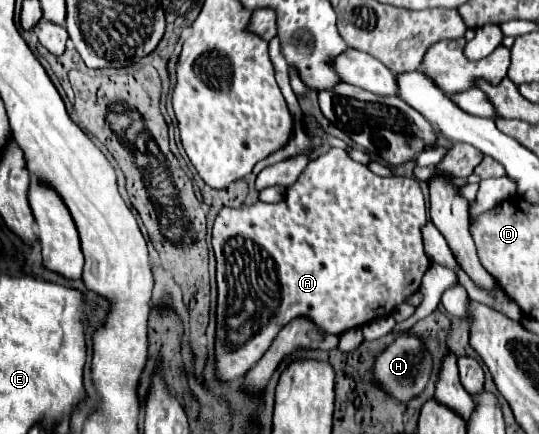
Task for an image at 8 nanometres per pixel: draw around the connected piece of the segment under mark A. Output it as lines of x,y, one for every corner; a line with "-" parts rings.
331,148
325,154
313,158
307,164
307,168
303,170
303,174
299,176
299,180
287,188
287,196
279,204
265,204
265,202
257,200
253,206
239,208
239,210
223,208
217,214
215,224
213,224
213,250
215,250
215,258
217,258
217,328
215,328
215,348
213,348
215,378
219,382
227,384
227,382
235,382
241,376
245,376
257,364
257,360
267,352
267,348
271,346
271,342
275,340
279,330
293,318
303,316
327,334
341,334
349,328
359,328
367,322
393,314
395,308
405,300
405,296
419,290
423,274
427,272
427,268
431,264
423,250
423,238
421,238
421,226
425,222
427,222
425,200
423,200
423,192
415,178
377,176
377,174
369,172
369,168
365,164
351,160
347,156
347,152
341,148

